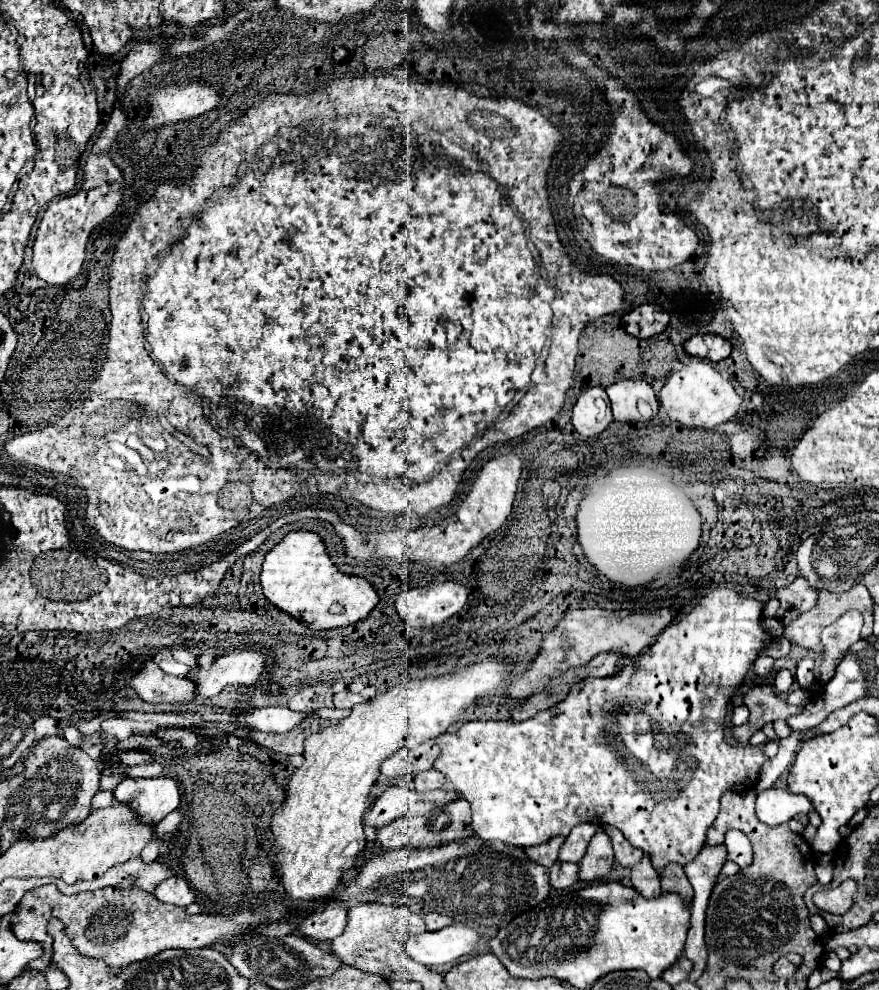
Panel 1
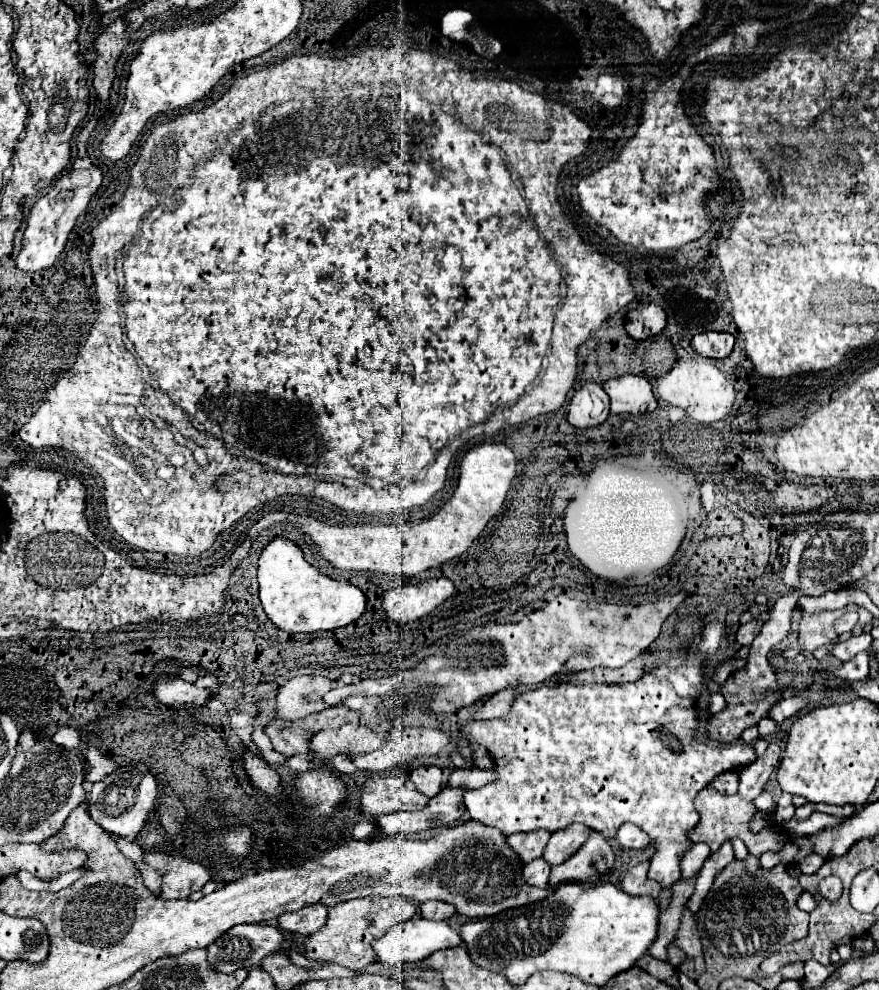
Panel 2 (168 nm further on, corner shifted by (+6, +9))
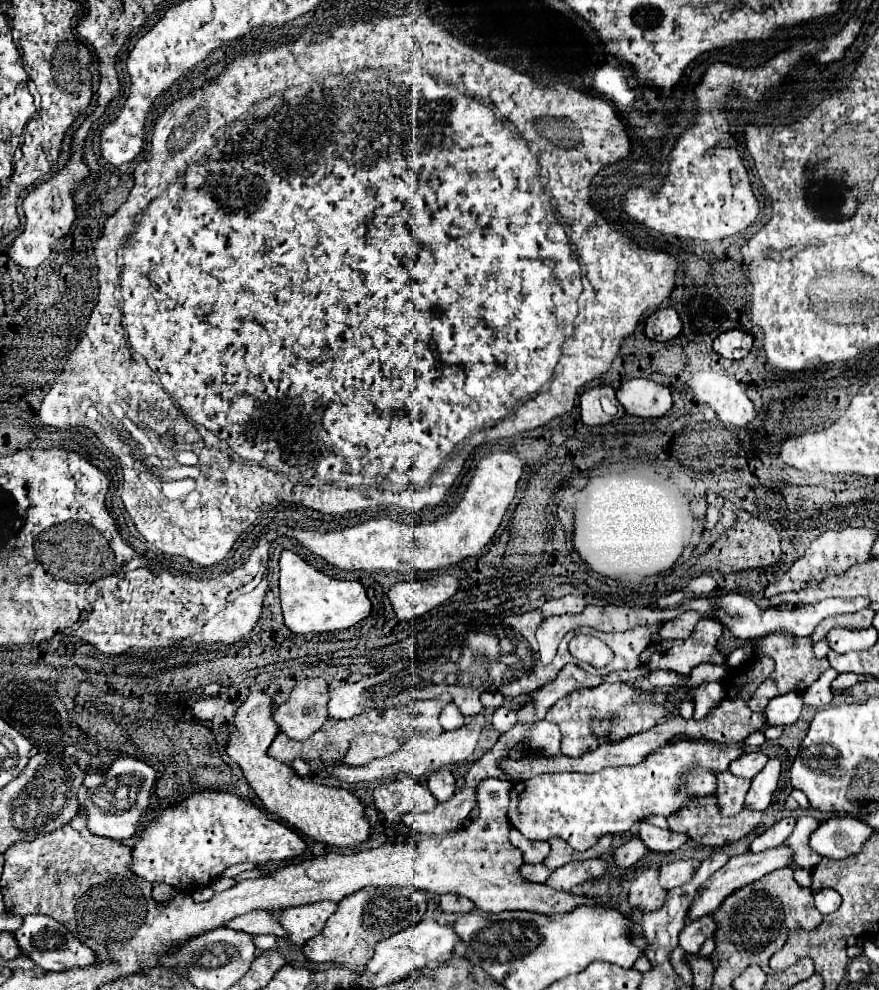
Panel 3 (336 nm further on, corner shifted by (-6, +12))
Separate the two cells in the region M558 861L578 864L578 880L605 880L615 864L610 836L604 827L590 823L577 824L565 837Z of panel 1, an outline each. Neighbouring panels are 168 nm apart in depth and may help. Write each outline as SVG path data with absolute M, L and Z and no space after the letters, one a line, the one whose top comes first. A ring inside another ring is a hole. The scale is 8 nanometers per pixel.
M581 823L573 827L561 846L558 861L578 864L585 856L591 837L597 829L598 825L590 823Z
M598 827L595 835L591 837L585 856L578 863L578 880L583 882L605 880L614 864L614 849L610 836L604 827Z

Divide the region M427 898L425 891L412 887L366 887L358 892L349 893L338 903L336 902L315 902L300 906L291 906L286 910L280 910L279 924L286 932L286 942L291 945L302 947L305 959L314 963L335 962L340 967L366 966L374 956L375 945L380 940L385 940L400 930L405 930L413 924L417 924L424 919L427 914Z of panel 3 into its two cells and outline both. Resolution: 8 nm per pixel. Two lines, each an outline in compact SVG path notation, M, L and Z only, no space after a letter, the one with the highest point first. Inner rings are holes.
M366 887L361 888L358 892L349 893L338 902L338 908L331 917L325 922L325 926L321 933L317 936L307 940L306 944L302 947L305 959L314 963L329 963L335 962L340 967L352 966L366 966L374 956L375 945L380 940L385 940L393 934L397 934L400 930L405 930L413 924L417 924L420 920L424 919L427 914L427 903L430 899L427 898L425 891L412 887Z
M323 901L280 910L278 922L286 932L286 942L303 947L307 940L321 933L337 908L338 903Z

